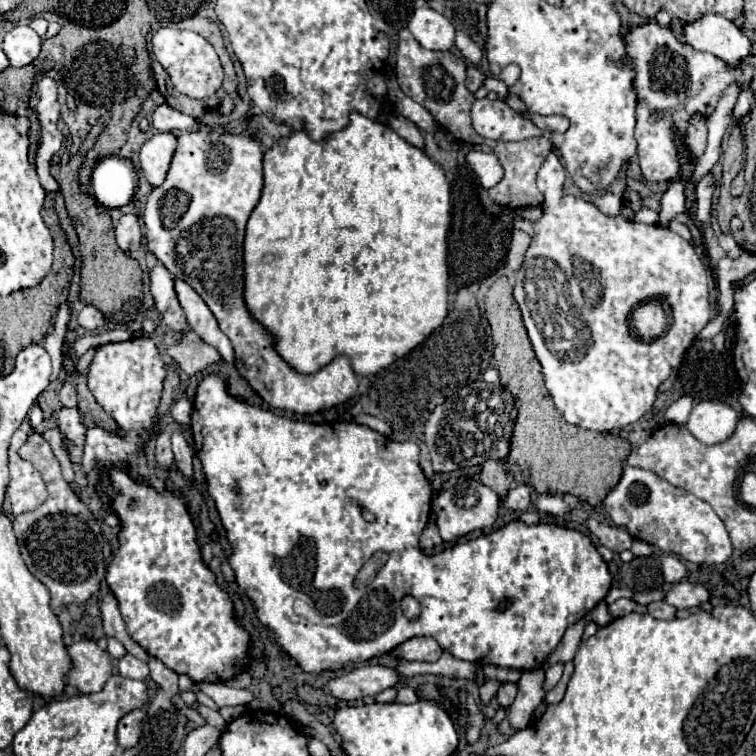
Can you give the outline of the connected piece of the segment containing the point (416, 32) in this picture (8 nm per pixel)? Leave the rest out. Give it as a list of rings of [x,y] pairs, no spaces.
[[[427,6],[414,10],[409,20],[409,30],[427,50],[449,50],[455,42],[453,24],[443,14]]]

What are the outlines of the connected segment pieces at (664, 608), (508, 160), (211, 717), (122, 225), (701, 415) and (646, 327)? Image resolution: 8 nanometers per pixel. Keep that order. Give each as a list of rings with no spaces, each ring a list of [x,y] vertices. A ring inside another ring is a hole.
[[[661,600],[661,602],[651,602],[651,604],[647,604],[647,612],[649,612],[653,618],[659,618],[659,620],[671,620],[671,618],[675,618],[677,608],[671,606],[671,604],[667,604],[665,600]]]
[[[541,136],[541,138],[529,138],[529,140],[521,140],[521,142],[505,142],[505,176],[499,182],[499,186],[489,188],[489,198],[495,204],[503,204],[507,208],[527,208],[527,206],[541,206],[543,204],[543,194],[539,192],[537,184],[535,184],[535,176],[537,170],[541,168],[545,156],[551,152],[551,140]]]
[[[199,706],[199,708],[195,708],[211,726],[215,726],[215,728],[219,728],[219,730],[225,730],[225,726],[227,726],[227,722],[221,718],[221,714],[217,712],[217,710],[209,710],[209,708],[205,708],[205,706]]]
[[[123,214],[119,224],[115,226],[117,244],[125,252],[133,252],[141,246],[141,226],[135,214]]]
[[[701,400],[691,410],[687,428],[699,442],[719,444],[733,434],[737,420],[739,420],[739,414],[729,404]]]
[[[649,300],[647,304],[641,304],[631,314],[633,334],[643,340],[653,340],[661,336],[669,326],[669,312],[663,306],[661,300]]]

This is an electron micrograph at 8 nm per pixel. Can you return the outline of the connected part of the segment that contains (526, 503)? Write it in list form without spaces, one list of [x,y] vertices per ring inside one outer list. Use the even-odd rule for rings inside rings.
[[[517,486],[513,488],[507,498],[503,498],[503,506],[509,510],[525,512],[531,508],[531,488],[529,486]]]

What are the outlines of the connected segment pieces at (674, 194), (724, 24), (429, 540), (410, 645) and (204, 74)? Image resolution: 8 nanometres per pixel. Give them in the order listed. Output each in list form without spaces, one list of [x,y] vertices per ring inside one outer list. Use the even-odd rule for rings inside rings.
[[[675,180],[669,184],[667,192],[663,194],[663,200],[661,200],[661,212],[659,212],[659,224],[667,226],[669,220],[683,212],[685,210],[685,196],[683,196],[683,190],[685,190],[685,180]]]
[[[707,14],[683,28],[687,44],[697,50],[711,52],[727,64],[735,66],[749,54],[751,42],[731,20],[719,14]]]
[[[429,522],[429,524],[425,526],[421,538],[419,538],[419,546],[425,548],[425,550],[429,550],[429,548],[437,548],[437,546],[439,546],[439,540],[441,540],[441,538],[437,536],[437,526],[435,526],[433,522]]]
[[[415,636],[409,638],[407,642],[395,646],[391,652],[391,656],[401,658],[401,660],[425,660],[425,662],[435,662],[439,660],[439,656],[443,654],[441,646],[427,636]]]
[[[159,28],[153,34],[153,56],[169,72],[175,88],[189,98],[211,98],[221,88],[223,68],[215,48],[197,32],[179,28]]]

